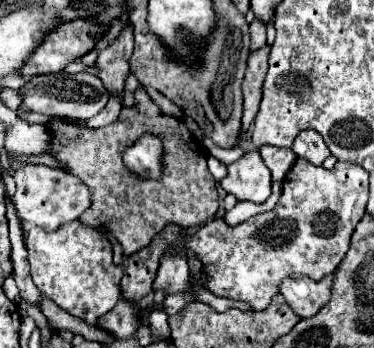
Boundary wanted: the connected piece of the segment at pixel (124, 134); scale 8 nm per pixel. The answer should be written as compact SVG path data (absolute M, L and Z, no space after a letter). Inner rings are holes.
M143 88L135 92L135 98L135 108L121 108L117 122L101 130L87 132L75 124L61 124L57 120L51 122L55 136L63 136L63 140L75 140L75 144L59 148L59 152L53 152L53 156L67 164L71 174L79 176L91 192L91 208L87 208L79 220L91 228L107 228L109 232L105 232L105 236L109 234L121 244L123 256L145 248L165 224L175 222L181 228L189 228L207 222L217 212L217 186L215 178L207 170L207 158L201 154L199 140L189 134L183 120L161 114L159 106ZM147 132L161 140L163 172L175 174L175 184L171 184L169 176L167 182L139 178L123 164L125 148L133 146L135 140Z

